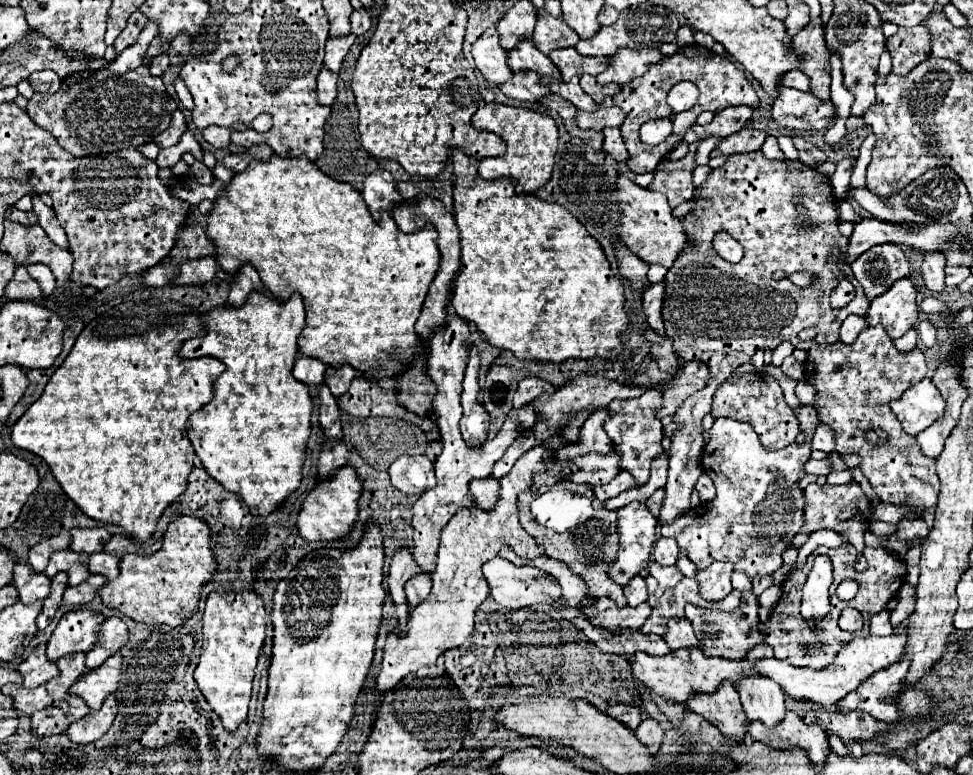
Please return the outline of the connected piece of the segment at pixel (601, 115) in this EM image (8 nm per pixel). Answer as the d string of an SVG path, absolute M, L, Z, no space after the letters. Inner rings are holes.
M606 97L604 103L600 105L600 109L596 113L584 113L580 111L576 117L576 123L580 129L594 129L594 131L602 131L606 127L620 127L626 119L626 113L620 111L612 97Z

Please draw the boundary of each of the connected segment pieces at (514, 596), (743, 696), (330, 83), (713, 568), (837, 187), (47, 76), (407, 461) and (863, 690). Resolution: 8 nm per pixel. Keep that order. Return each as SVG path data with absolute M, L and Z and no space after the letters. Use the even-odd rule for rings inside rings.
M494 557L488 563L482 565L482 573L484 579L488 581L490 587L490 595L496 603L500 603L502 607L508 609L520 609L526 605L536 605L536 603L554 603L554 601L562 601L560 597L560 587L556 585L556 581L552 581L552 577L548 577L546 573L540 573L538 569L532 567L518 567L506 559Z
M764 675L742 677L738 693L748 721L764 721L772 727L784 717L784 691L780 685Z
M322 67L318 81L316 81L316 93L320 105L332 105L336 99L336 75Z
M712 563L708 569L698 571L696 579L702 597L708 601L720 601L722 597L726 597L732 591L730 575L732 575L732 565L728 563Z
M850 157L842 159L842 161L836 165L834 175L830 177L830 183L832 183L834 193L836 193L838 199L844 199L844 195L846 195L846 191L848 191L848 187L850 187L850 185L848 185L848 183L850 183L850 171L852 171L854 163L856 163L856 159L850 159Z
M34 71L28 77L28 81L30 81L30 85L32 85L34 91L48 93L48 95L56 93L58 87L60 87L60 77L56 73L52 73L52 71Z
M402 455L390 469L392 485L404 495L420 495L436 485L434 463L426 455Z
M904 657L898 663L892 663L892 667L878 671L864 685L860 685L860 689L848 693L848 697L844 697L838 703L838 709L840 711L862 709L880 721L896 721L898 707L894 699L896 693L902 689L900 685L908 673L908 667L910 659Z

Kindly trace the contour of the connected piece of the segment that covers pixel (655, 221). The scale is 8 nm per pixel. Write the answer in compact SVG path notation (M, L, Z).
M620 175L618 183L618 205L620 205L620 237L626 247L636 253L646 263L658 263L662 267L672 267L676 257L686 249L692 249L692 241L688 239L686 231L682 229L682 219L672 215L672 209L662 193L644 189L632 183L628 177Z

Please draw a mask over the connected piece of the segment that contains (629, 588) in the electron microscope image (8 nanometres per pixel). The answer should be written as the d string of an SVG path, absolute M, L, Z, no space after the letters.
M640 575L632 577L632 581L628 585L624 585L622 589L624 589L624 595L626 595L630 607L636 607L636 605L640 605L640 603L644 603L648 599L646 583L644 583L644 577L640 577Z

